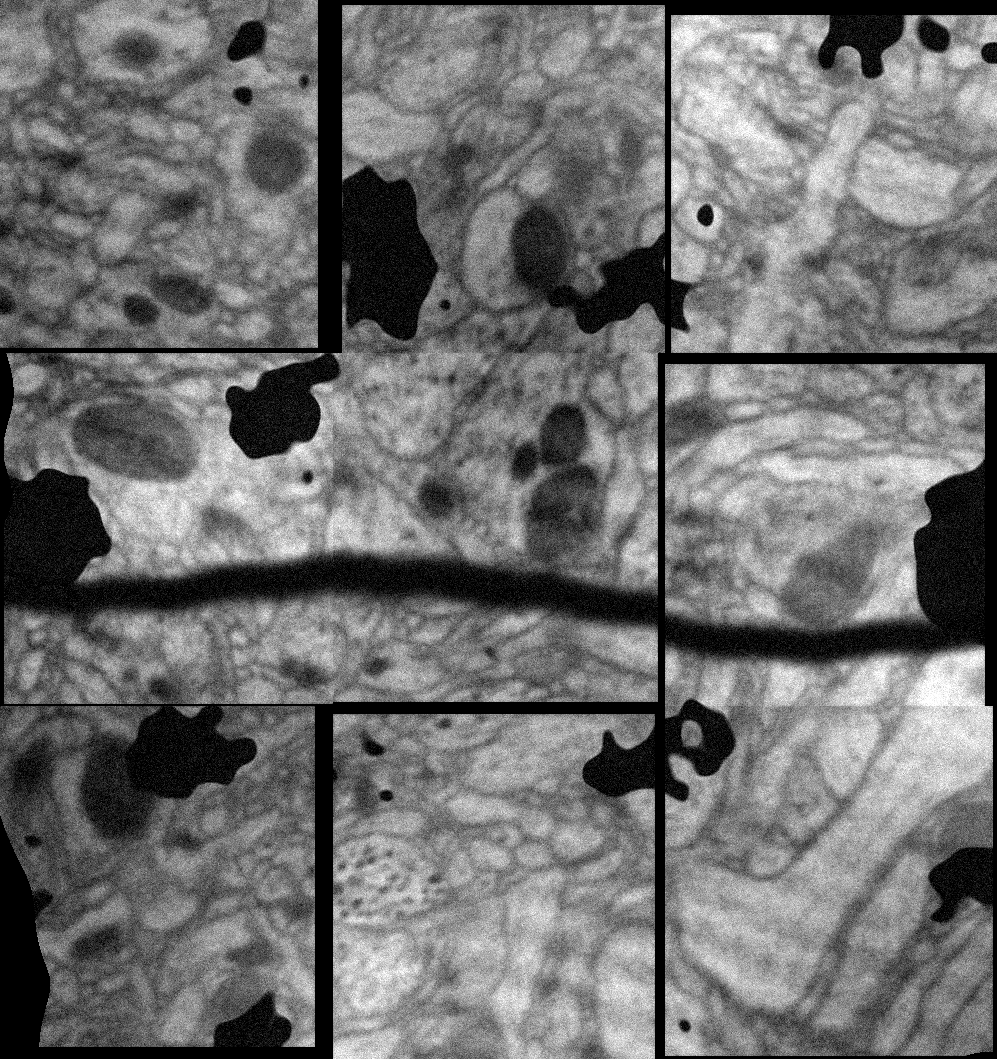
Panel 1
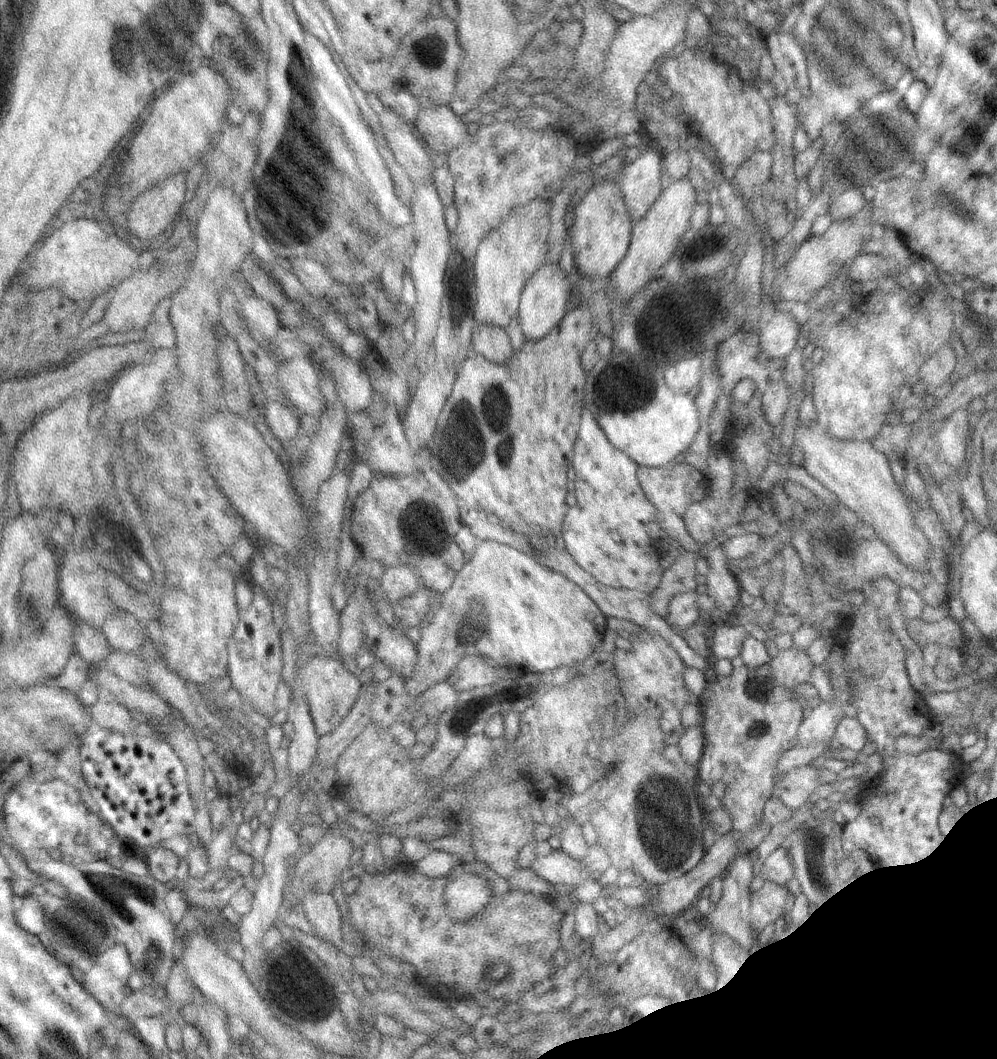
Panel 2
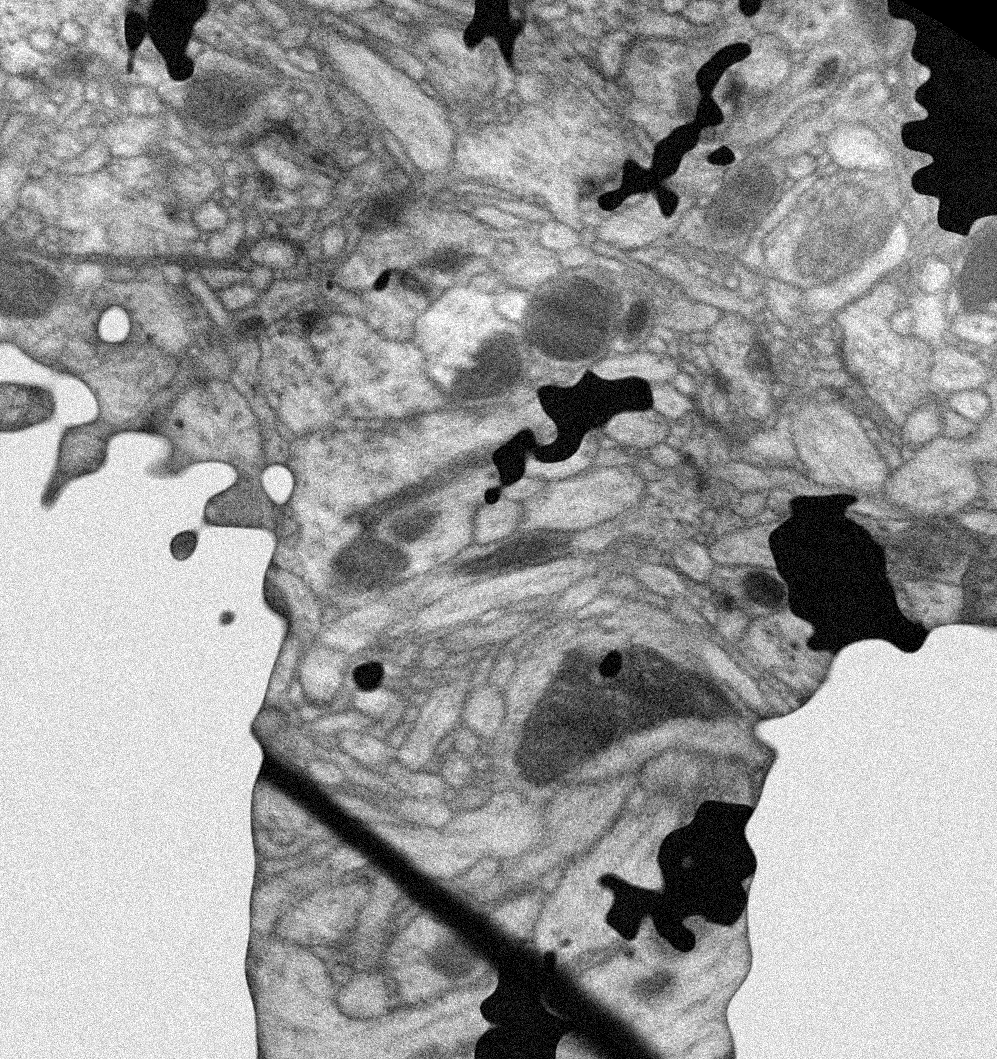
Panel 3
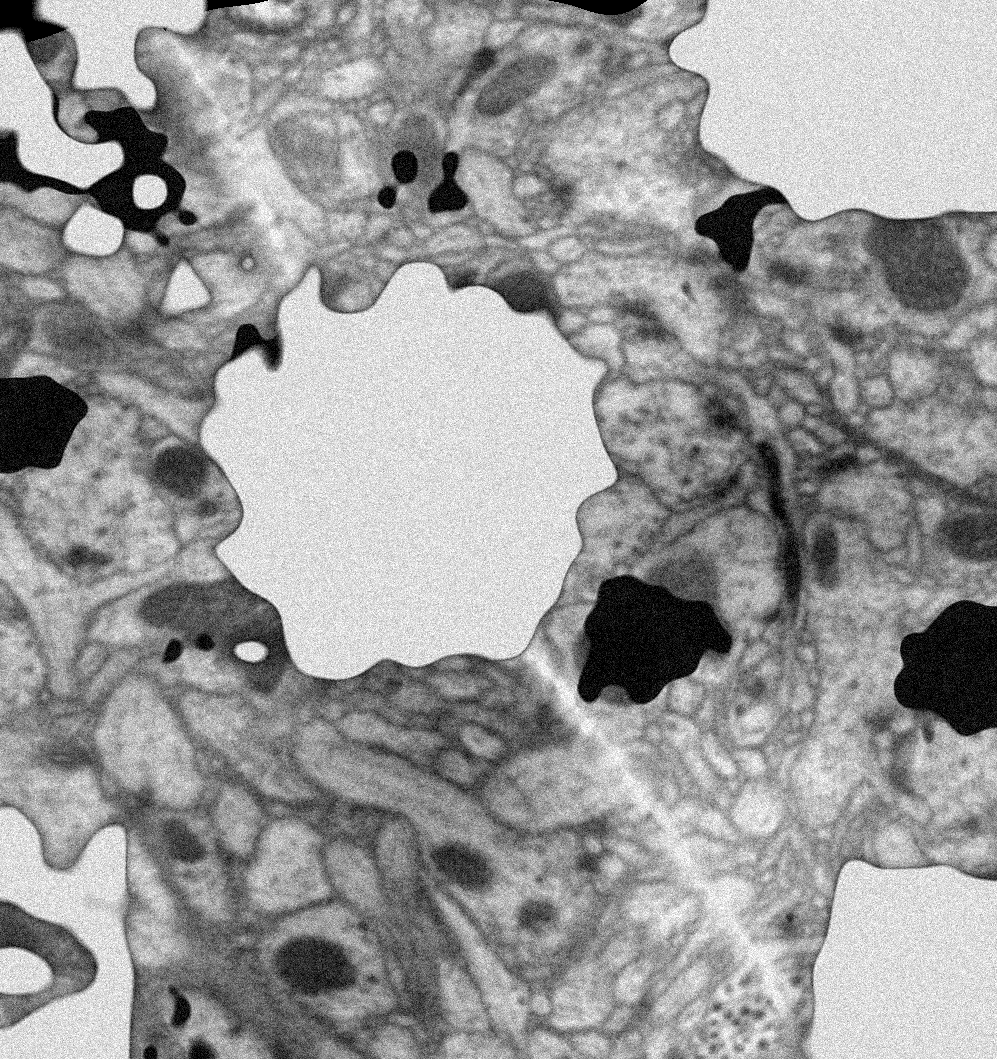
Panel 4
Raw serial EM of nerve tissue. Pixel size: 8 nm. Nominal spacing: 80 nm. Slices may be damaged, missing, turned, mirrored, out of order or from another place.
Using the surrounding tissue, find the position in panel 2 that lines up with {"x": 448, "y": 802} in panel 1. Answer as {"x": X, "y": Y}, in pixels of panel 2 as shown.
{"x": 180, "y": 698}

